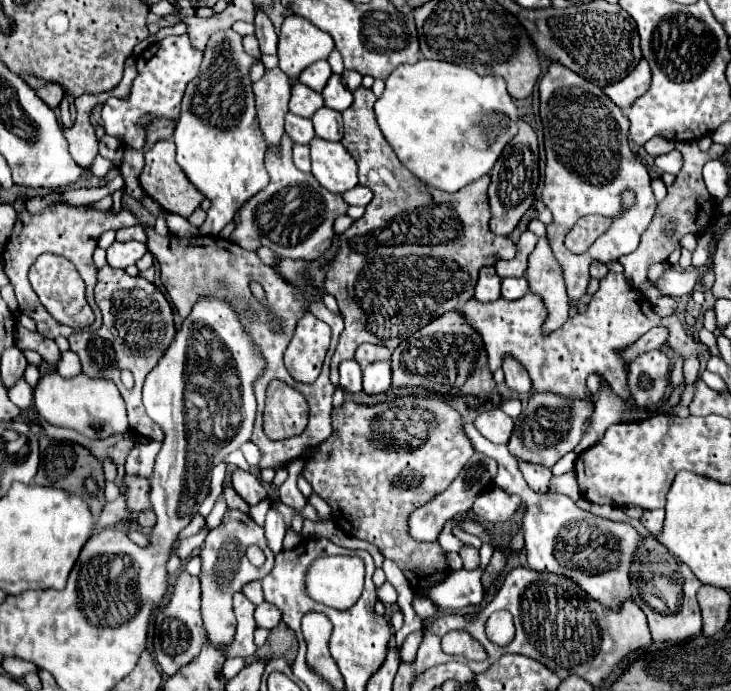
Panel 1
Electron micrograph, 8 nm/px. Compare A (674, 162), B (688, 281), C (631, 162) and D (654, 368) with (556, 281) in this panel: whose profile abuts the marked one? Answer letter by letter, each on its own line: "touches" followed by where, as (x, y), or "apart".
A: apart
B: apart
C: touches (560, 267)
D: apart

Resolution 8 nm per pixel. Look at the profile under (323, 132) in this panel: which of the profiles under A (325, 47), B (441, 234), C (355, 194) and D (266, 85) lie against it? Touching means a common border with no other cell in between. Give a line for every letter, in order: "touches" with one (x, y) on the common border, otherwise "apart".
A: apart
B: touches (342, 126)
C: apart
D: apart

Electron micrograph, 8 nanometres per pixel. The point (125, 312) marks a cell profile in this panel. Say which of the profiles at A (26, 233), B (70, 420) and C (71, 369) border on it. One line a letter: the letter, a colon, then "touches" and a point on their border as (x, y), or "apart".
A: touches (97, 304)
B: touches (118, 391)
C: touches (78, 357)

